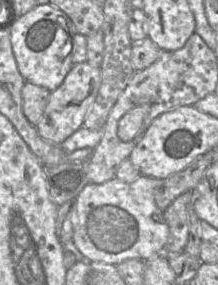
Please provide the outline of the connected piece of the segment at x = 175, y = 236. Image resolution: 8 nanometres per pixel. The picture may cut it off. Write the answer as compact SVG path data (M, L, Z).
M191 192L178 196L164 211L164 218L169 226L169 238L164 247L164 253L183 253L186 247L190 222L199 224L194 212L195 199Z

